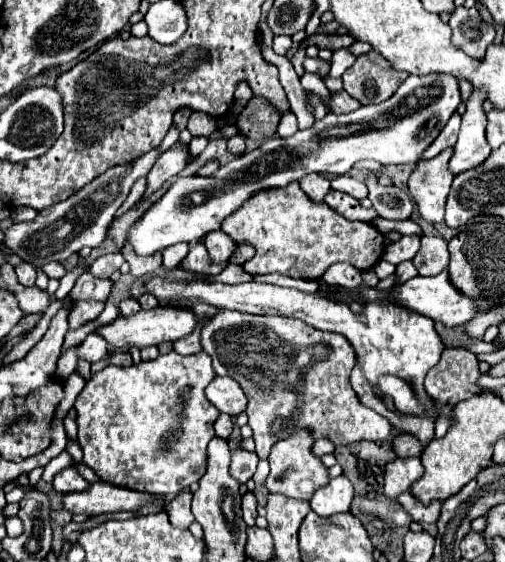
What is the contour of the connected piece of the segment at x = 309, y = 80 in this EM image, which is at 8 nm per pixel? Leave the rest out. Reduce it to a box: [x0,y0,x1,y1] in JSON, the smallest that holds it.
[301,74,329,104]

